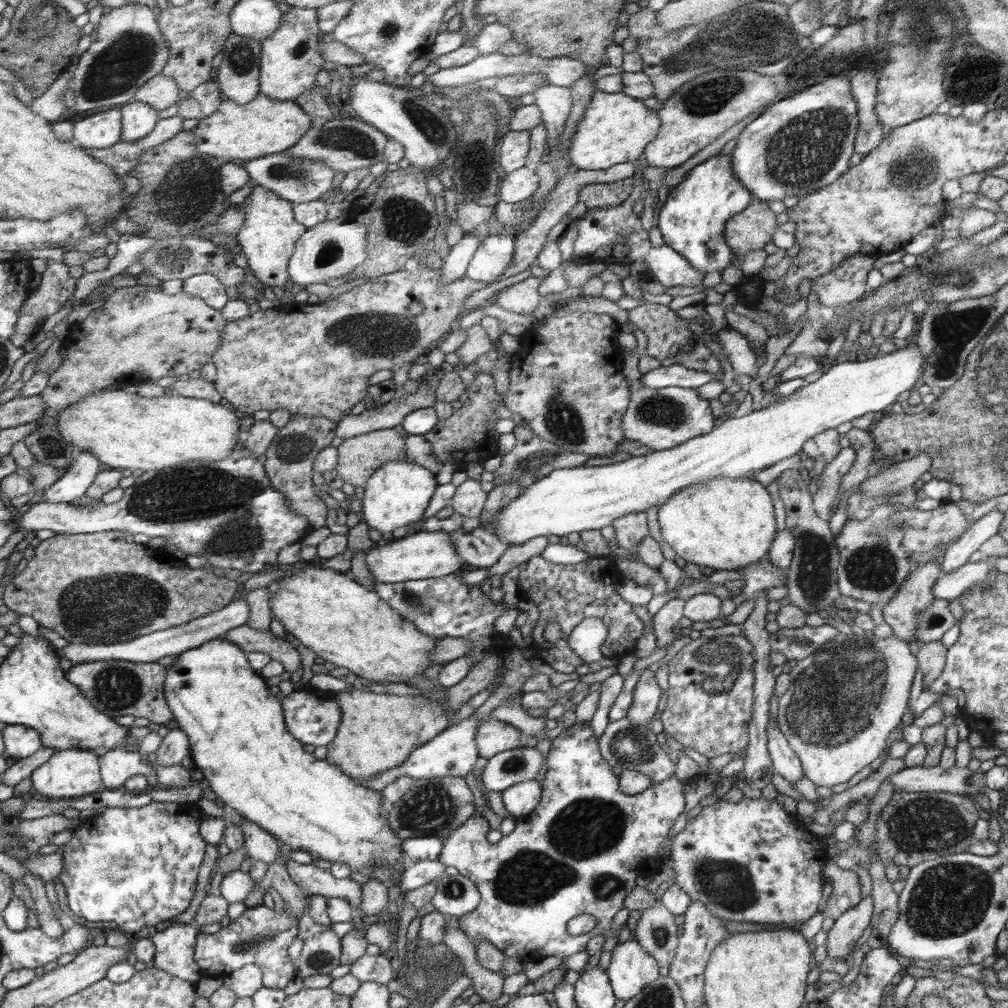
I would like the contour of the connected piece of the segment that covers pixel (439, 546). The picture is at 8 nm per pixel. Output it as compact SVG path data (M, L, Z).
M411 531L402 538L396 538L384 546L375 546L366 552L366 564L378 582L394 584L407 580L437 579L454 573L464 572L467 565L456 554L450 540L450 532Z

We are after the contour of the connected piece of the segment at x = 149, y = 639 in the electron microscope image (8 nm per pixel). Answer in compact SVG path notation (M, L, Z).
M238 598L228 603L225 607L218 609L217 612L210 612L210 615L198 617L190 623L182 624L178 627L164 629L162 631L150 632L138 639L117 644L73 644L69 643L59 652L64 662L83 664L84 662L98 662L106 660L122 660L129 662L158 663L161 658L166 656L180 655L191 649L195 649L210 640L223 637L230 630L246 625L249 617L250 606L245 599Z

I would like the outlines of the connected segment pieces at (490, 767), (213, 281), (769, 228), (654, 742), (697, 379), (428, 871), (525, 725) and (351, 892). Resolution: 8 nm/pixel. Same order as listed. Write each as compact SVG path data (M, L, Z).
M516 748L500 752L488 759L482 770L482 784L488 791L504 789L536 778L542 767L543 756L537 748Z
M198 274L183 281L183 291L189 296L198 296L212 308L221 309L230 300L226 286L212 274Z
M756 200L727 222L725 238L733 252L744 256L750 250L763 249L778 229L776 214L766 202Z
M626 717L624 720L614 720L606 726L606 734L600 736L602 756L606 756L606 760L610 760L610 765L613 765L614 768L640 772L652 778L655 784L665 782L668 778L675 777L678 765L674 764L663 750L656 735L649 725L632 724Z
M680 363L668 367L659 367L642 374L639 380L646 388L668 388L678 386L680 388L698 388L706 382L714 380L712 374L686 368Z
M439 859L408 862L400 878L400 888L404 893L415 891L446 874L446 866Z
M521 692L520 695L513 697L508 703L504 703L492 710L490 715L502 721L506 726L518 728L526 737L534 736L536 733L544 730L544 718L534 717L528 713L521 705L521 696L526 694Z
M286 858L286 869L300 888L306 889L313 896L345 899L356 909L356 915L363 917L361 905L364 899L364 889L352 878L338 879L330 869L318 868L314 863L300 864L290 858Z

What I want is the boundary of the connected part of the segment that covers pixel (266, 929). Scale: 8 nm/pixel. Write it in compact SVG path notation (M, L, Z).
M268 906L247 908L237 919L218 932L199 932L194 946L194 960L203 976L224 977L247 965L256 965L264 974L263 986L283 990L296 976L296 968L288 956L288 946L298 934L299 920L290 913Z

